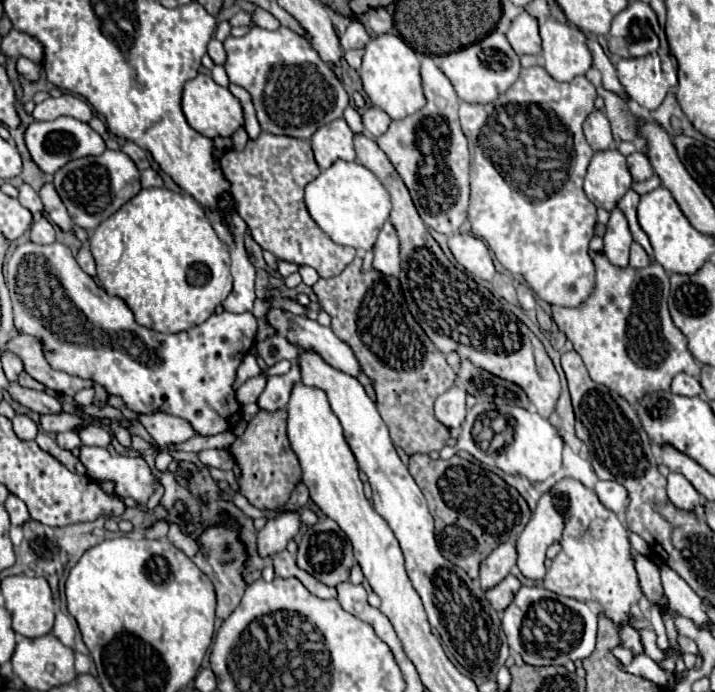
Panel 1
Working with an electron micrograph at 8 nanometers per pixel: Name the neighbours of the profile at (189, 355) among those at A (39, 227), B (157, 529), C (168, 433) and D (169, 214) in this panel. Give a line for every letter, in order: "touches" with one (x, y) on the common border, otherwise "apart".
A: touches (40, 243)
B: apart
C: touches (154, 412)
D: touches (138, 322)

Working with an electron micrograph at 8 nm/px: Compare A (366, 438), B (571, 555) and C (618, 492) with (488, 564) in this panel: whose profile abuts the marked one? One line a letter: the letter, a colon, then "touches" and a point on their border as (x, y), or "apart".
A: touches (480, 585)
B: apart
C: apart

